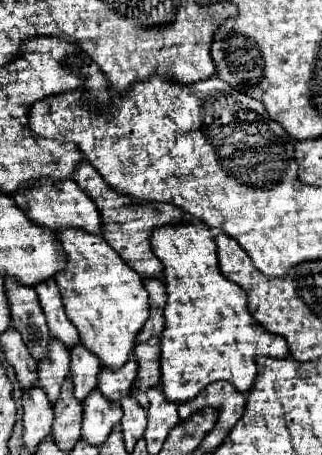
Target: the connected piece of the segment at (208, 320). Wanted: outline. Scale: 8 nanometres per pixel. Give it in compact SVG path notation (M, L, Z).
M192 219L184 225L164 225L152 235L152 251L164 263L164 283L168 291L168 301L164 307L166 329L160 335L162 343L162 391L170 403L182 405L192 401L208 383L224 379L236 387L240 393L248 393L258 377L256 357L266 355L274 359L286 359L290 355L288 343L280 335L272 335L256 323L256 319L248 313L246 307L246 293L236 283L228 281L222 271L218 269L216 259L216 243L210 235L210 229L204 227L200 221Z

